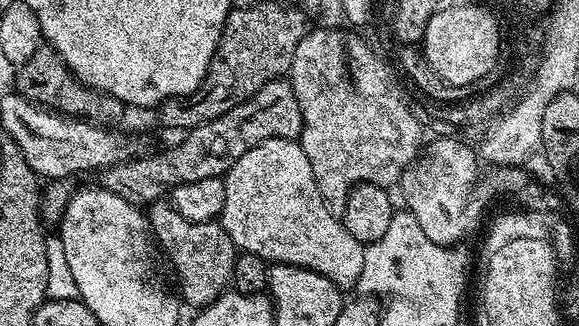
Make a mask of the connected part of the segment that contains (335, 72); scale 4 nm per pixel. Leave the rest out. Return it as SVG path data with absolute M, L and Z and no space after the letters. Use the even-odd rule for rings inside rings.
M311 28L296 47L288 80L302 112L300 144L304 155L308 155L308 163L312 163L312 175L316 175L324 203L336 215L345 209L348 195L355 185L397 186L402 172L423 148L422 125L413 107L406 102L406 93L398 82L399 74L395 73L390 70L389 63L381 61L360 38L354 37L346 45L345 39L334 29ZM342 109L366 110L363 113L345 113Z

